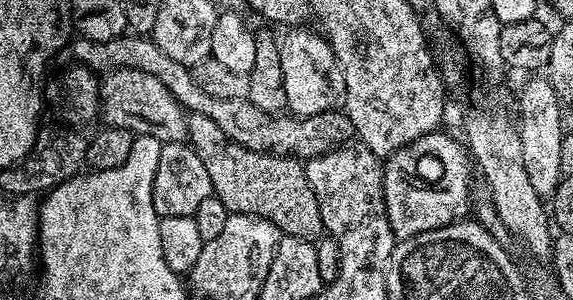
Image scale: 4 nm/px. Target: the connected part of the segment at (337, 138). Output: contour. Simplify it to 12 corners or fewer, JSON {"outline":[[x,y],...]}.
{"outline":[[153,37],[97,47],[107,67],[156,76],[183,107],[265,154],[309,160],[347,145],[342,112],[275,116],[208,96]]}

